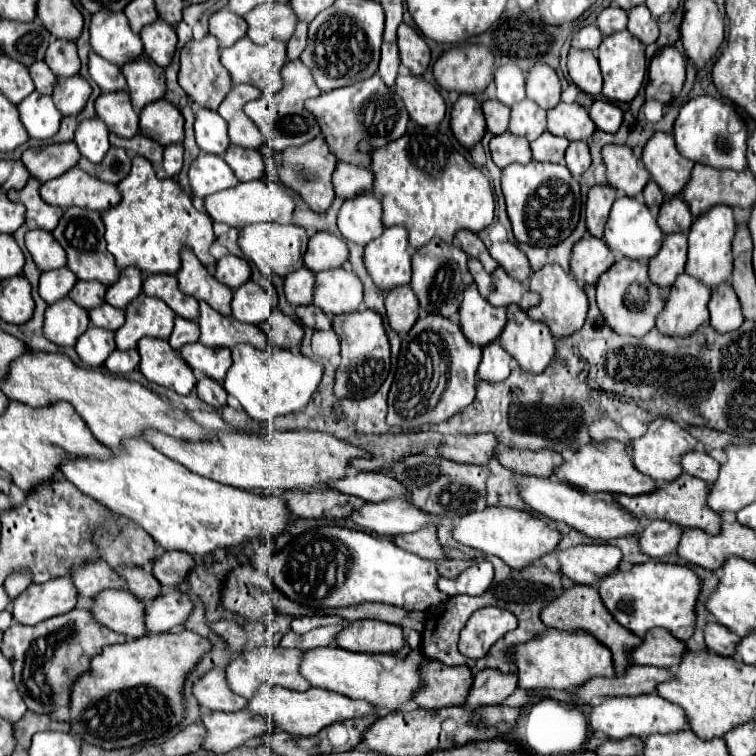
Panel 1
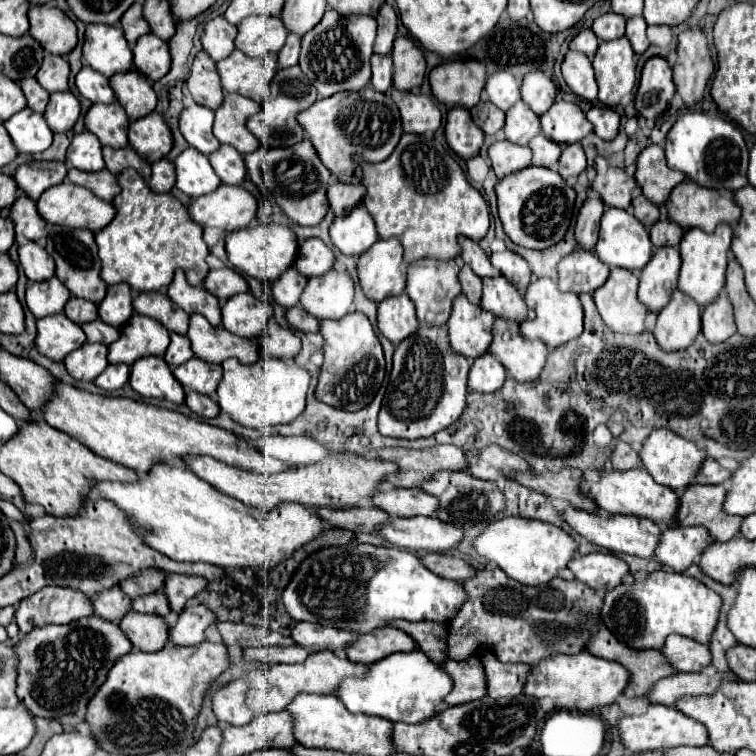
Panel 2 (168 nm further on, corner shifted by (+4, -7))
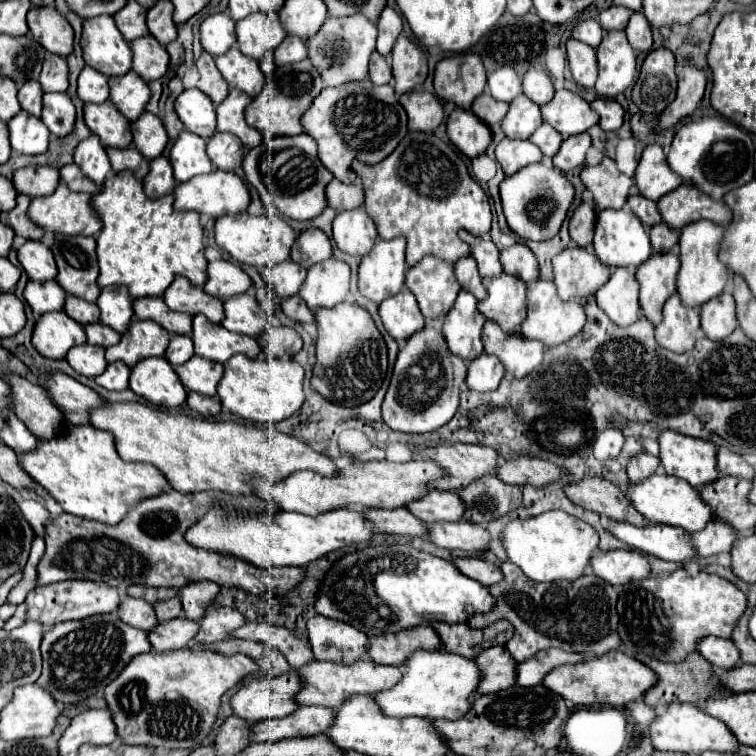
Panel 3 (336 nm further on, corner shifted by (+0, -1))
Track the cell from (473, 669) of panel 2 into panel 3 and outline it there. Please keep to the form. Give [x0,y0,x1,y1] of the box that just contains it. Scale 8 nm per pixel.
[474,646,516,694]

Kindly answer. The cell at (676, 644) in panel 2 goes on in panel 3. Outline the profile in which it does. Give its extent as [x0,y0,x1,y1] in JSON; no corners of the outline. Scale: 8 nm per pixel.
[696,636,740,670]

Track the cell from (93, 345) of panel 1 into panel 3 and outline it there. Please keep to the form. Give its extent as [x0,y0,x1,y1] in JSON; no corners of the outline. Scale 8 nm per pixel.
[66,344,106,376]

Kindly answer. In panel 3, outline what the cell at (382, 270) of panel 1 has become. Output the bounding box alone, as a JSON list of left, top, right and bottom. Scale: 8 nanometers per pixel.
[358,240,406,304]

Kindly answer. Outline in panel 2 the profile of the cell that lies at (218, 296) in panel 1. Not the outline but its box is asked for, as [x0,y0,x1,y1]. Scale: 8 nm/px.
[168,270,220,326]

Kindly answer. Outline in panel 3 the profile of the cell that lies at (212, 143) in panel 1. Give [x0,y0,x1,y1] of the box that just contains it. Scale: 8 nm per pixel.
[176,88,216,140]

